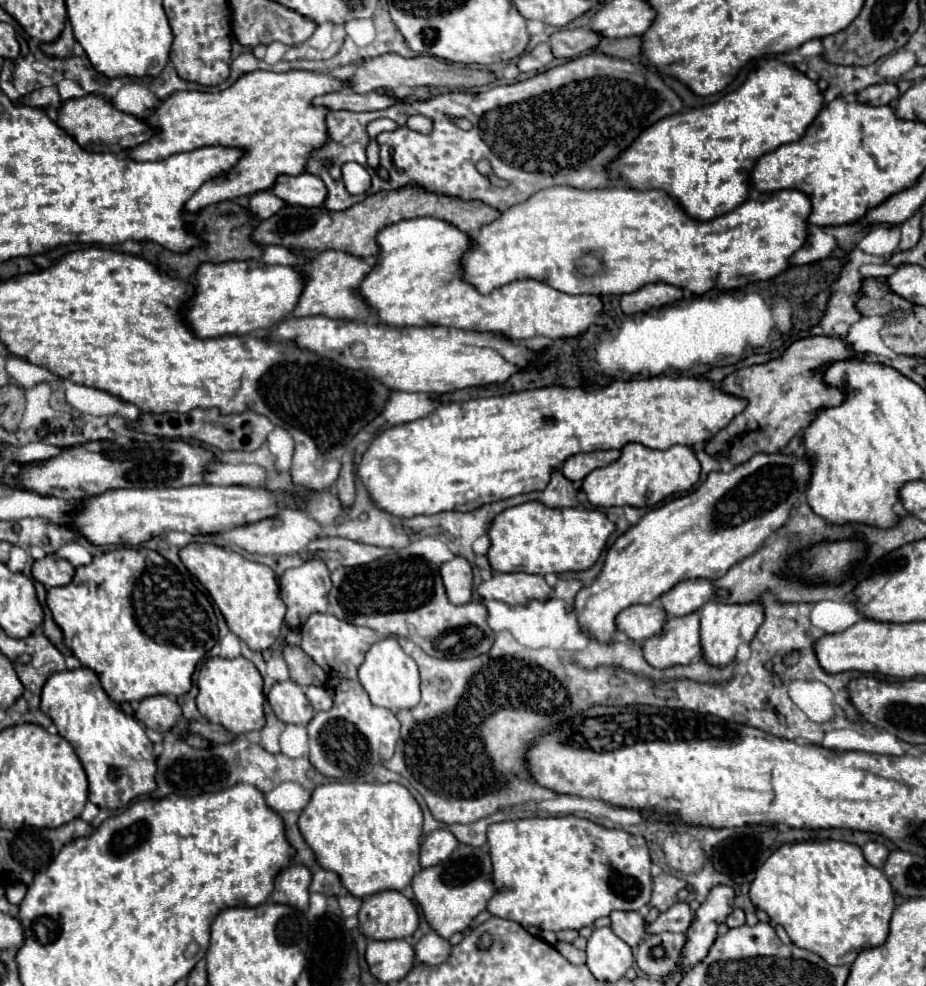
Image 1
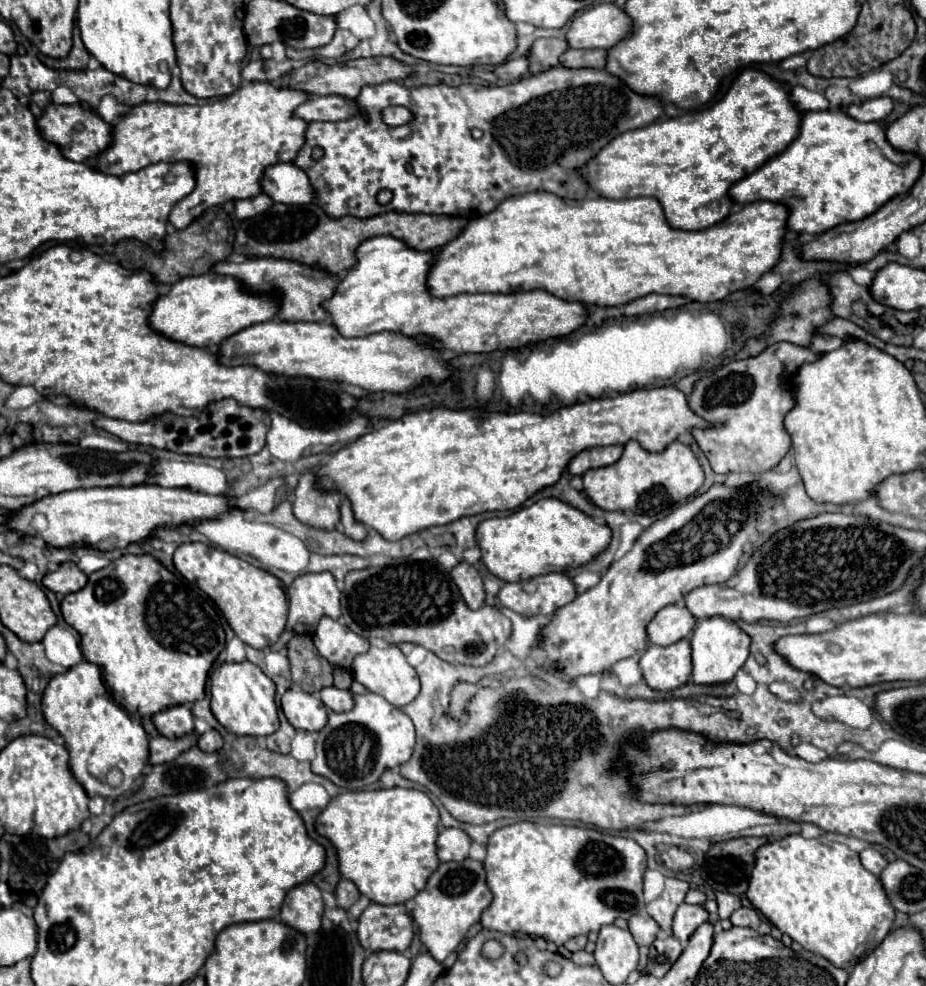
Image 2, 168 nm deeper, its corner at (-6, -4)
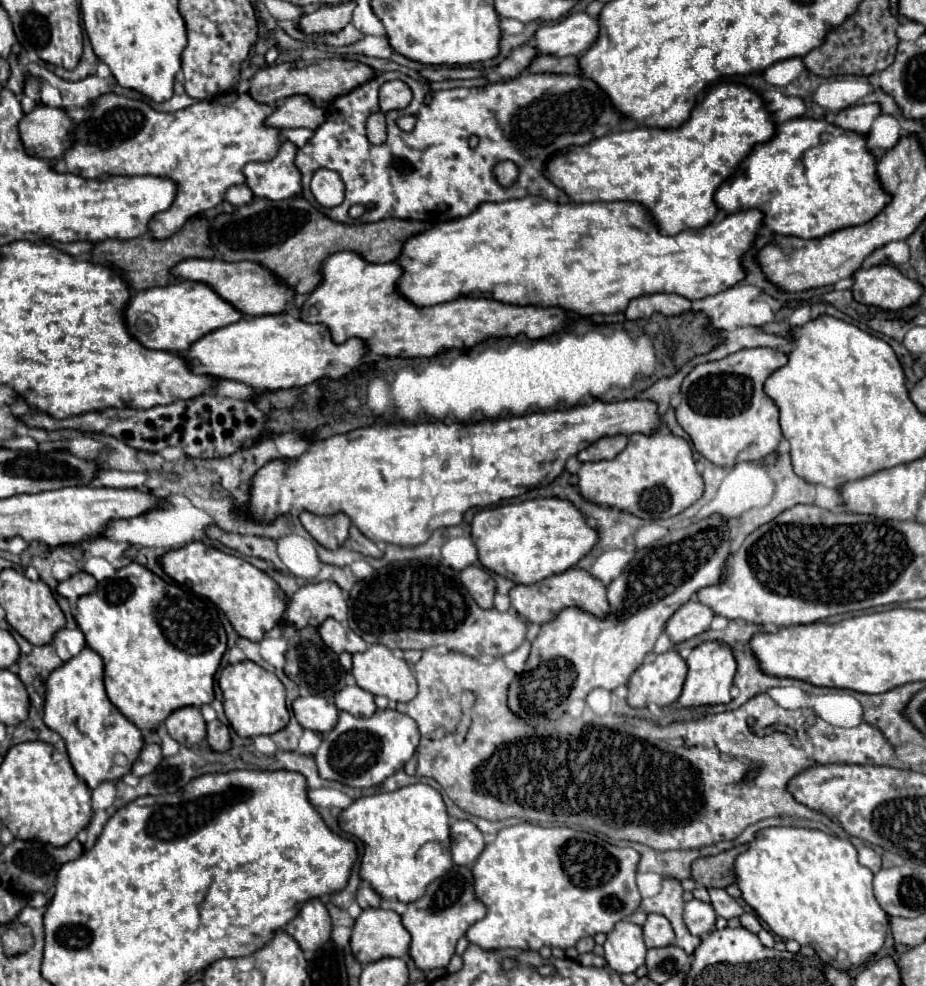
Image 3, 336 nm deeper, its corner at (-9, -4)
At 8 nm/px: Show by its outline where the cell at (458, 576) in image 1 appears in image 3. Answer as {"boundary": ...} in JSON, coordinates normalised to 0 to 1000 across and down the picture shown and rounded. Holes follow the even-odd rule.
{"boundary":[[[505,574],[497,580],[497,588],[518,617],[531,617],[531,604],[536,600],[536,594],[523,576]]]}

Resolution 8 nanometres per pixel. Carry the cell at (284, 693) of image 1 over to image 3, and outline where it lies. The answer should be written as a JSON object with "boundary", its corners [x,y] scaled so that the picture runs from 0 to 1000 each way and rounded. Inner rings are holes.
{"boundary":[[[324,706],[315,712],[315,720],[326,738],[333,738],[346,744],[356,742],[365,730],[363,716],[348,706],[330,706],[330,708]]]}

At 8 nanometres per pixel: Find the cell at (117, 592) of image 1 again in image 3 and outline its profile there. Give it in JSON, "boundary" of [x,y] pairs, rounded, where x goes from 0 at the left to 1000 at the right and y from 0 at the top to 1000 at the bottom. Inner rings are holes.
{"boundary":[[[143,570],[130,576],[123,586],[110,588],[104,600],[86,604],[80,627],[93,645],[93,655],[112,669],[112,694],[119,712],[151,740],[171,738],[192,718],[220,716],[231,710],[231,684],[244,661],[244,641],[235,617],[225,606],[179,590],[158,574]]]}

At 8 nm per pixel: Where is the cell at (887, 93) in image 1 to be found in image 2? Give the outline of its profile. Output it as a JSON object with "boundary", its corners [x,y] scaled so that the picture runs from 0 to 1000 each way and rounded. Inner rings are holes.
{"boundary":[[[949,97],[943,101],[932,101],[928,105],[919,105],[915,116],[928,124],[951,124],[964,112],[964,101],[958,97]]]}

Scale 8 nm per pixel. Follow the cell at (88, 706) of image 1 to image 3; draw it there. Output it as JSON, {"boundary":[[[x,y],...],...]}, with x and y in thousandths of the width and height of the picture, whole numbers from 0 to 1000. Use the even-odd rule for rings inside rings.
{"boundary":[[[91,657],[84,665],[69,671],[60,677],[49,692],[48,734],[63,742],[69,753],[82,787],[95,795],[97,801],[106,799],[110,793],[130,791],[143,781],[143,775],[149,771],[156,748],[153,742],[140,732],[114,706],[112,700],[112,673],[110,667]],[[132,763],[138,769],[138,777],[130,779],[121,775],[121,767]]]}

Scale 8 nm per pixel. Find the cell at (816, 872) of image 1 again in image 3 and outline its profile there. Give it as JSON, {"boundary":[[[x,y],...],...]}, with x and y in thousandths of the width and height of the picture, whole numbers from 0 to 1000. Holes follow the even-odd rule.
{"boundary":[[[827,840],[819,844],[810,860],[795,870],[795,890],[801,911],[829,937],[829,941],[844,953],[860,953],[877,959],[881,968],[903,984],[920,984],[933,980],[955,959],[959,945],[959,927],[944,911],[944,884],[927,874],[927,864],[918,852],[890,846],[873,840]]]}

